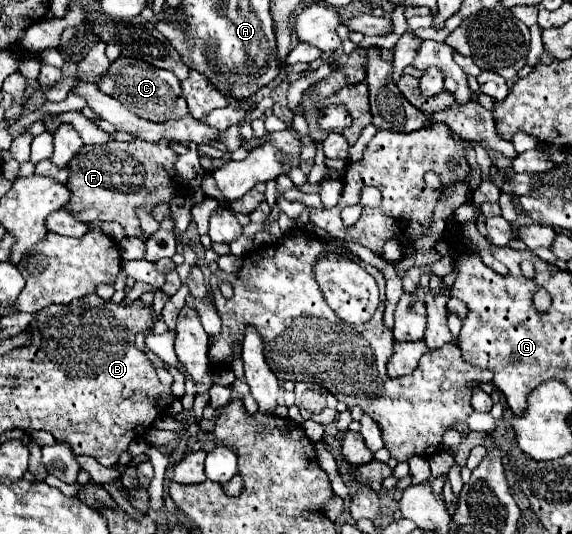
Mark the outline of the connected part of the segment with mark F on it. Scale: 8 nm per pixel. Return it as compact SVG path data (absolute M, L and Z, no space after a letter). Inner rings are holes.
M135 140L135 142L109 142L103 146L81 146L77 154L71 158L69 166L69 192L73 198L69 198L69 210L79 222L91 224L91 222L119 222L125 230L127 236L141 236L139 220L135 214L135 208L145 208L151 212L159 202L171 202L173 190L177 190L177 176L175 176L175 164L177 154L169 148L167 140L159 142L145 142L145 140Z

